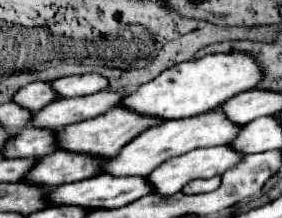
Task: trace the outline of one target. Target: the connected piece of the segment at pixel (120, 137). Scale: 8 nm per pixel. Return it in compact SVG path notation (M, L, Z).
M118 106L118 108L112 108L110 112L106 112L102 116L96 116L96 118L90 118L90 120L70 124L70 126L62 128L58 132L58 148L110 158L110 156L116 156L124 148L124 144L134 140L138 134L142 134L144 130L148 130L148 128L152 128L156 124L162 124L162 122L164 122L162 118L138 114L138 112L132 112L132 110L124 108L124 106Z

